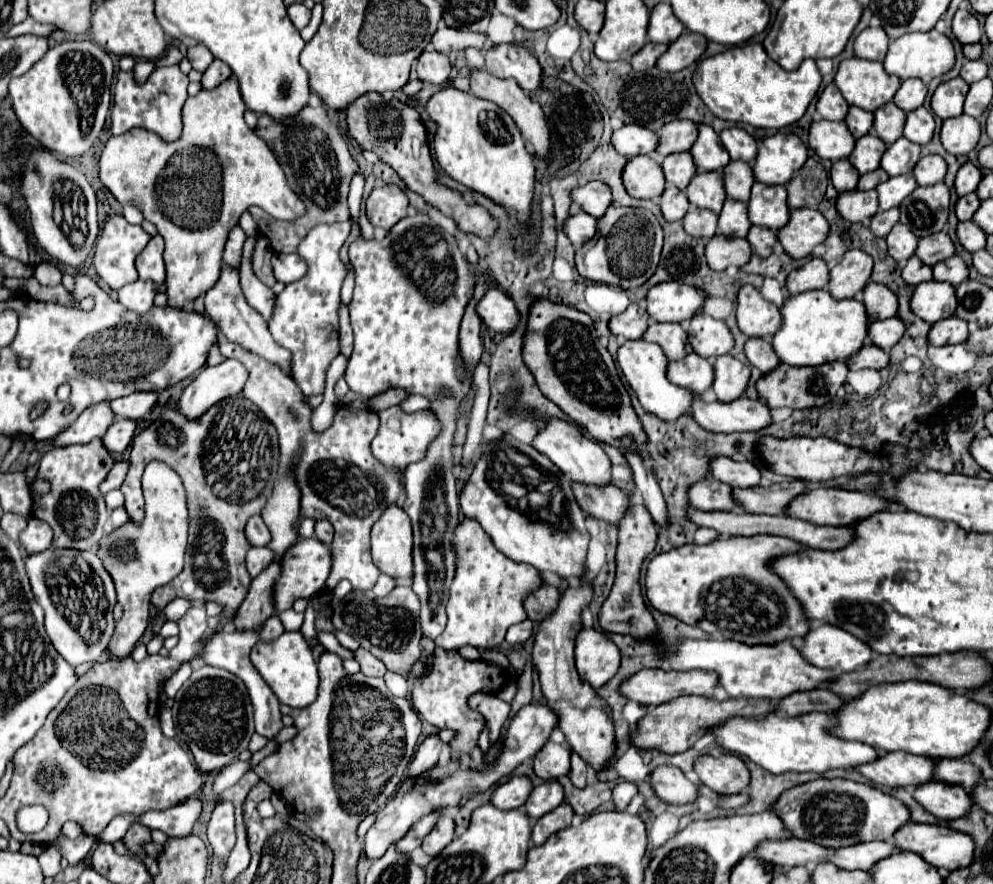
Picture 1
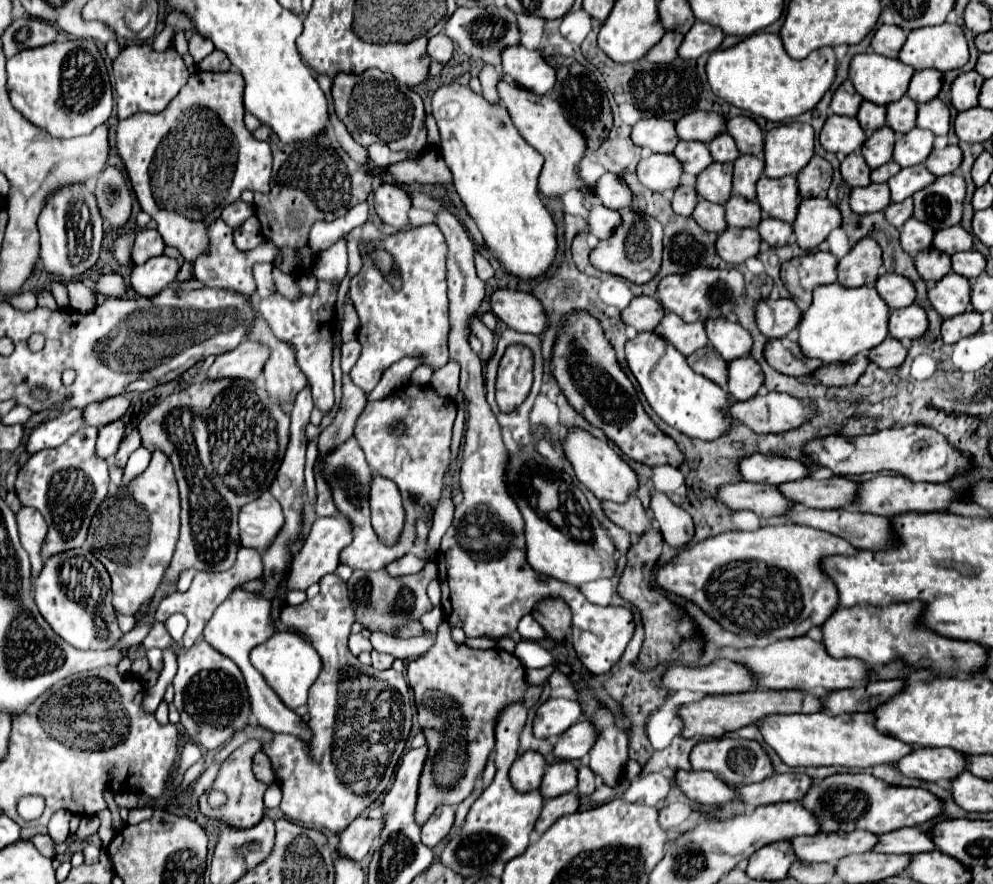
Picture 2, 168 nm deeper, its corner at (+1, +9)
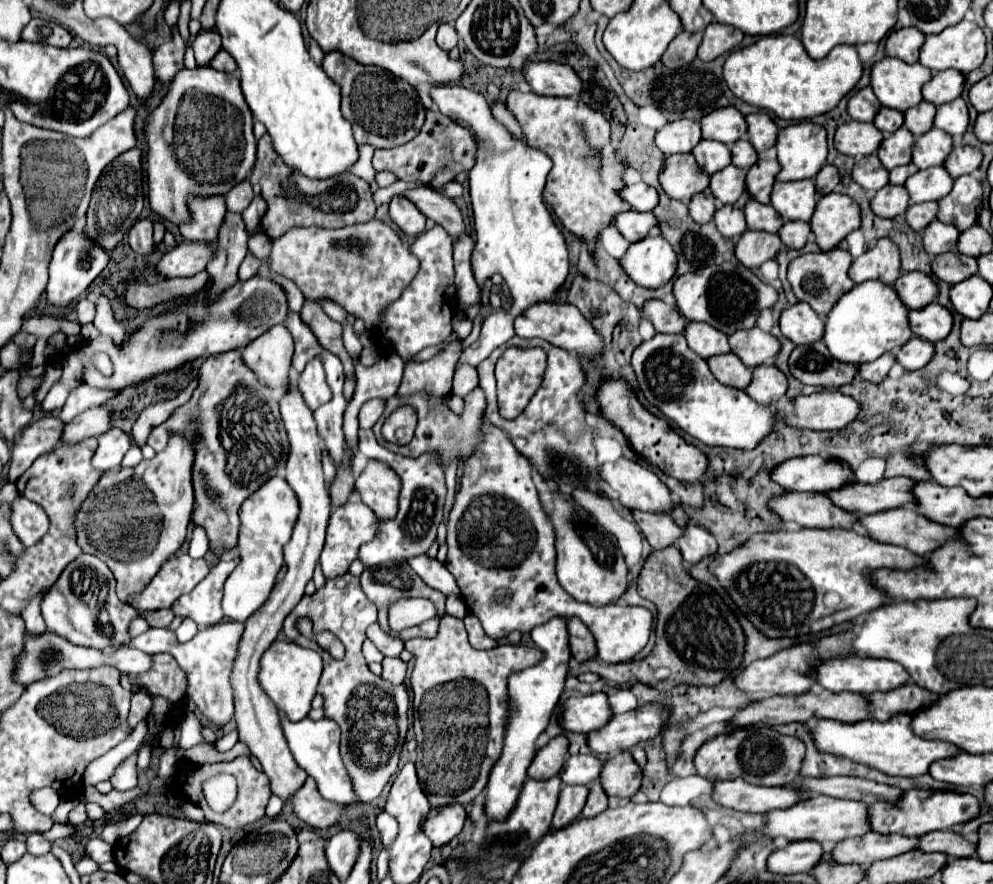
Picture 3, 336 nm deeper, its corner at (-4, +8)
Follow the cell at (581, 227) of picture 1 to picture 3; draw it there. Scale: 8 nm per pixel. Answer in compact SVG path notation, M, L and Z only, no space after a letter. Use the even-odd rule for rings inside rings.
M629 210L621 214L621 234L629 240L629 242L637 242L641 238L645 238L651 228L657 228L659 220L653 212L637 212L637 210Z

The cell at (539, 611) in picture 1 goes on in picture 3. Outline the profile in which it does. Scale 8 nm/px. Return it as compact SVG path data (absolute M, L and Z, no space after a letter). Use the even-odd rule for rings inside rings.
M569 618L569 644L571 644L571 654L577 662L587 662L597 656L597 646L595 638L589 632L589 628L579 620L579 618Z

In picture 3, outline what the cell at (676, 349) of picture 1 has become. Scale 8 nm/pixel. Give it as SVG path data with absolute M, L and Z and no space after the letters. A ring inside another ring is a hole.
M689 322L685 328L685 338L689 348L703 358L729 352L729 338L705 322Z

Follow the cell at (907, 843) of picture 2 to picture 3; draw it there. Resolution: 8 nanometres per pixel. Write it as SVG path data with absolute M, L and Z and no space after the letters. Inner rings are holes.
M943 830L943 832L929 832L919 838L919 850L923 852L945 852L949 858L961 858L961 856L973 856L977 844L965 840L961 834Z

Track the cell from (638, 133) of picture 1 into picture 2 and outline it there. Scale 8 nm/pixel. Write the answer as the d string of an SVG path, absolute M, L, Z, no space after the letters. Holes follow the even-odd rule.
M640 119L630 133L630 139L634 145L642 149L650 149L654 153L672 153L678 137L674 131L674 123L664 119Z

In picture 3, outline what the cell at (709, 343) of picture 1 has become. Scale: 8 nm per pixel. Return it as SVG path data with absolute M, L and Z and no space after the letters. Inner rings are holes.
M759 328L737 330L733 336L729 336L729 344L731 352L737 354L741 362L749 368L757 368L765 362L771 362L781 350L779 340Z

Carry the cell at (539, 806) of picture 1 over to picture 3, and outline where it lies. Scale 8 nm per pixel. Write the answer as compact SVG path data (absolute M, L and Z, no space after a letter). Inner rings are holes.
M579 754L579 756L569 756L563 770L559 772L563 784L575 786L575 784L591 784L599 774L601 766L605 762L593 754Z

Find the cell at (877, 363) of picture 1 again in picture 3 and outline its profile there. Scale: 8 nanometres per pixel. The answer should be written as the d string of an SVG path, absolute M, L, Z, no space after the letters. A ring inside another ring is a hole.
M913 336L905 346L901 346L901 350L895 354L897 362L905 366L905 370L921 370L923 366L927 366L931 362L931 358L935 356L935 346L933 342L921 340L917 336Z

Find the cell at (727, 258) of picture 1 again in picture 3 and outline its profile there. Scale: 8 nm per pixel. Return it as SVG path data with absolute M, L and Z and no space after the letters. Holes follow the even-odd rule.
M747 230L739 236L735 246L735 256L743 266L757 268L767 260L773 260L781 250L779 234Z

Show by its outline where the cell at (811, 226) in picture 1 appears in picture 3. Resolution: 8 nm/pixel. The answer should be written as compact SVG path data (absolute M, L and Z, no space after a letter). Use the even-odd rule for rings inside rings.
M831 192L817 202L811 228L821 250L837 248L837 244L861 226L861 210L849 196Z

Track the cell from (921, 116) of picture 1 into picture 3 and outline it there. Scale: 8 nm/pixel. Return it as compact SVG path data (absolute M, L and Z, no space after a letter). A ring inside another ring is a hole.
M957 98L949 104L941 104L937 108L937 116L935 116L935 128L945 130L951 136L957 134L965 134L967 126L969 126L969 108L967 102L963 98Z

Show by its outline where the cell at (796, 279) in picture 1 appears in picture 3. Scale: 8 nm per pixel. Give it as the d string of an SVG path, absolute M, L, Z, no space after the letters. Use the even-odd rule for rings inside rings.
M833 248L829 252L819 252L819 254L805 254L797 258L795 268L799 270L793 270L789 274L789 282L793 286L797 300L807 302L821 318L827 318L831 306L837 304L837 298L841 298L841 294L847 294L855 286L855 282L847 274L851 262L853 262L851 254L841 248Z

